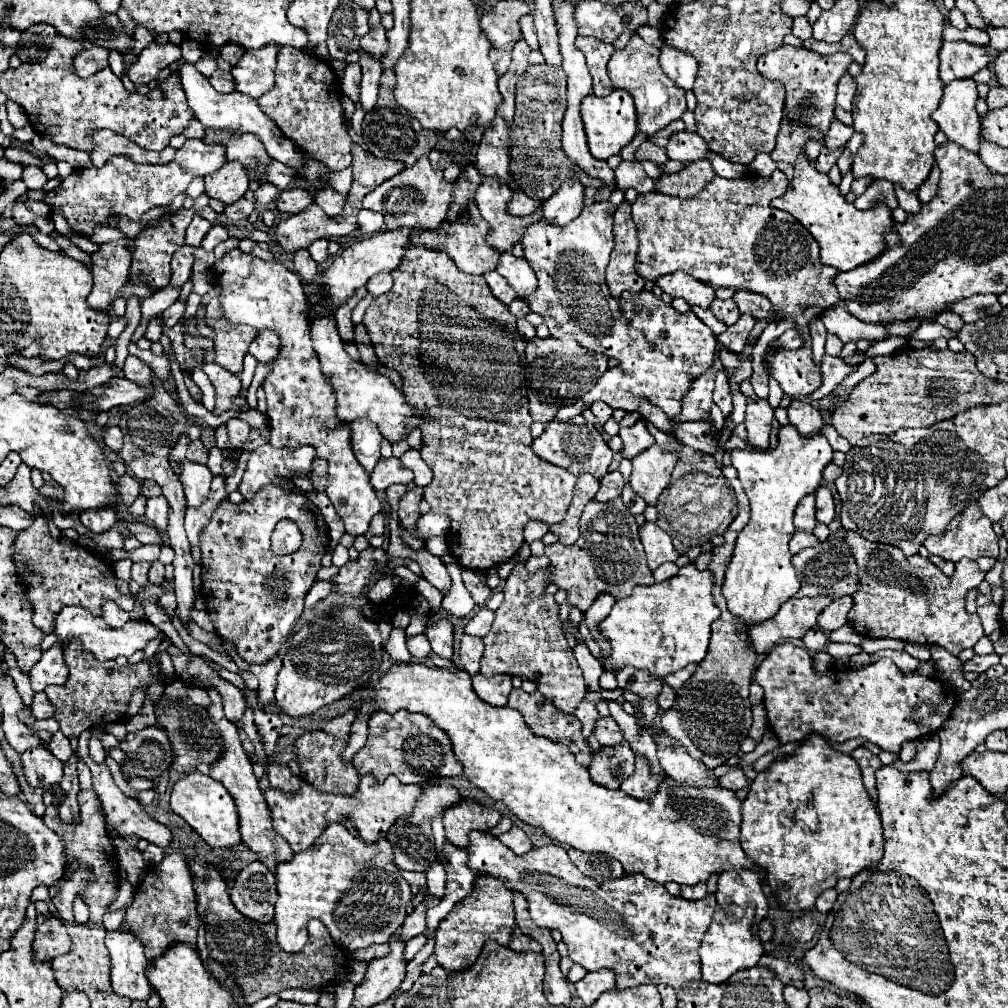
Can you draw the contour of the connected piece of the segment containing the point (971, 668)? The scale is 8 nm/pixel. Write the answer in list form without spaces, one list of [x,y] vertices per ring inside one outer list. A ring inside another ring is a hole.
[[[993,652],[993,654],[987,654],[987,656],[973,656],[969,662],[961,664],[961,670],[967,674],[967,672],[985,672],[989,666],[995,666],[999,664],[999,656]]]

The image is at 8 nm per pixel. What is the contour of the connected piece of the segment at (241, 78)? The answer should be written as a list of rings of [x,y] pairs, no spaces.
[[[275,44],[253,52],[245,50],[243,58],[231,68],[235,90],[251,98],[267,94],[275,84],[275,56]]]

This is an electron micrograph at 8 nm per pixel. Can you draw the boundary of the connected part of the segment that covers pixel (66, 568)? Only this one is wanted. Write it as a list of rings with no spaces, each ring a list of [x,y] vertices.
[[[35,506],[39,514],[33,516],[33,524],[21,532],[17,532],[13,544],[13,564],[19,580],[25,584],[29,594],[29,604],[33,608],[33,624],[41,628],[45,634],[53,630],[53,618],[63,606],[81,606],[87,608],[93,616],[101,616],[101,608],[107,600],[117,602],[123,610],[131,612],[135,606],[135,598],[119,592],[115,584],[113,564],[97,558],[85,546],[67,538],[53,538],[49,534],[47,518],[39,506]]]

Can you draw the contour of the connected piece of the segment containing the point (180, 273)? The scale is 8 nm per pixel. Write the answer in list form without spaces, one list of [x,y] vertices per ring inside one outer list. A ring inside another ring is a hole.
[[[183,246],[173,254],[171,260],[171,286],[181,288],[189,276],[191,276],[191,266],[195,260],[195,248],[193,246]]]

